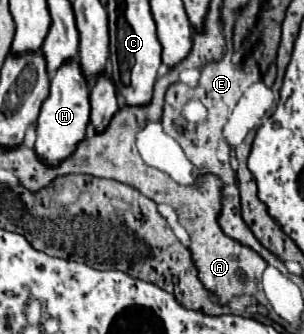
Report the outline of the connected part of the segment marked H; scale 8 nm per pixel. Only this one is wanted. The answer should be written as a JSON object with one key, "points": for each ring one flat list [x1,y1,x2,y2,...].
{"points":[[67,61,53,77,51,77,51,93,41,105,41,113,37,119,37,141,35,155,47,167,59,167,65,159,73,155,77,143,85,139,89,123,89,83,81,75,81,67,77,61]]}

